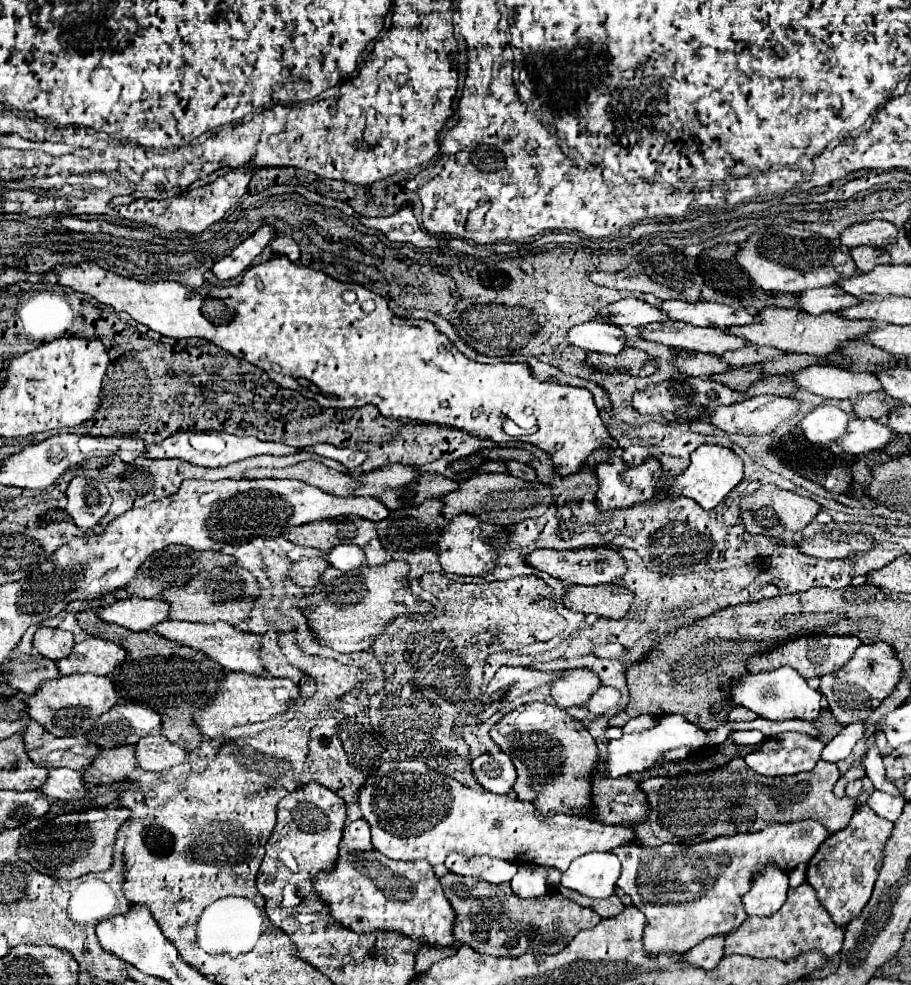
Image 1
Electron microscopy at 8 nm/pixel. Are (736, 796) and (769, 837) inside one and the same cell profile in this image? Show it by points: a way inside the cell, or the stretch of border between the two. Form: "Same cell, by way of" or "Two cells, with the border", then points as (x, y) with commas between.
Two cells, with the border (703, 842), (739, 833), (756, 833), (762, 831), (766, 826), (774, 825), (775, 823), (787, 824), (812, 819), (813, 821), (819, 821), (823, 827)

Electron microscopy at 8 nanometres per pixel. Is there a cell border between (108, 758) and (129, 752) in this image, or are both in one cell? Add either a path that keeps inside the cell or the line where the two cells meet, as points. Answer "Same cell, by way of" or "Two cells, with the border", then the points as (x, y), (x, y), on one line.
Same cell, by way of (119, 761)

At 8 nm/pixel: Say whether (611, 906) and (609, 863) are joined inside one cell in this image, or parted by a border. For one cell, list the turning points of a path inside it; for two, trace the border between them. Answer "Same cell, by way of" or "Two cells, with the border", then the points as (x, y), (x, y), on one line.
Two cells, with the border (560, 884), (581, 895), (595, 899), (606, 899), (610, 897), (610, 894), (614, 894)

